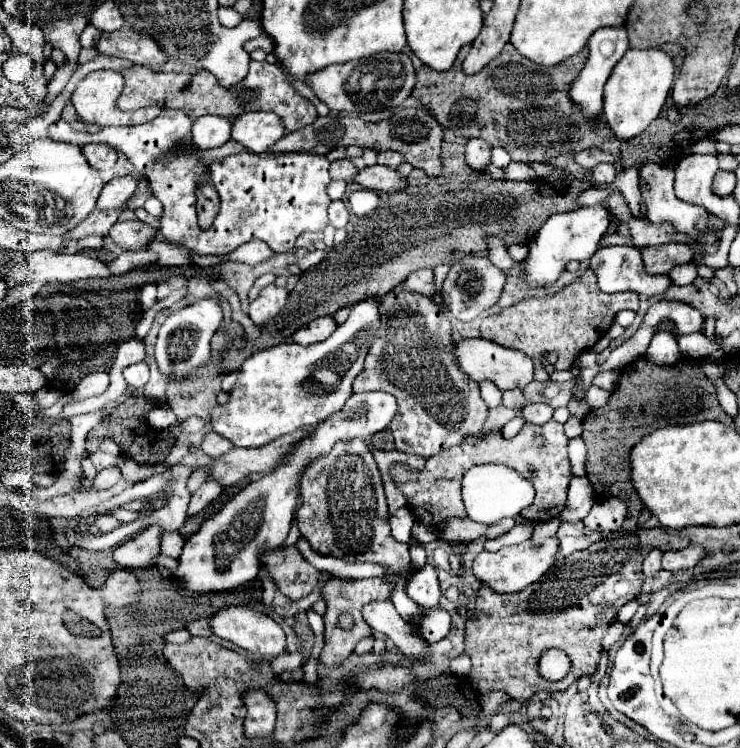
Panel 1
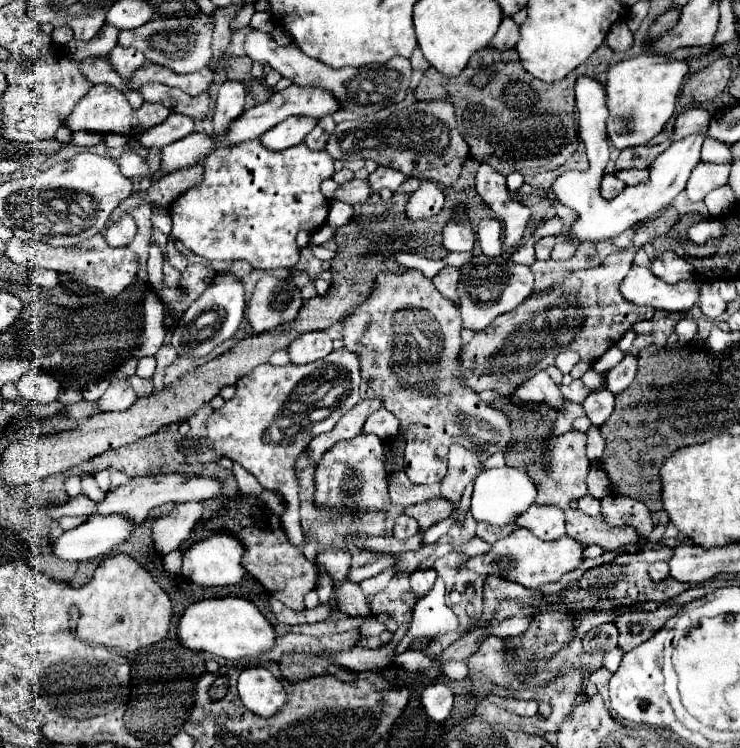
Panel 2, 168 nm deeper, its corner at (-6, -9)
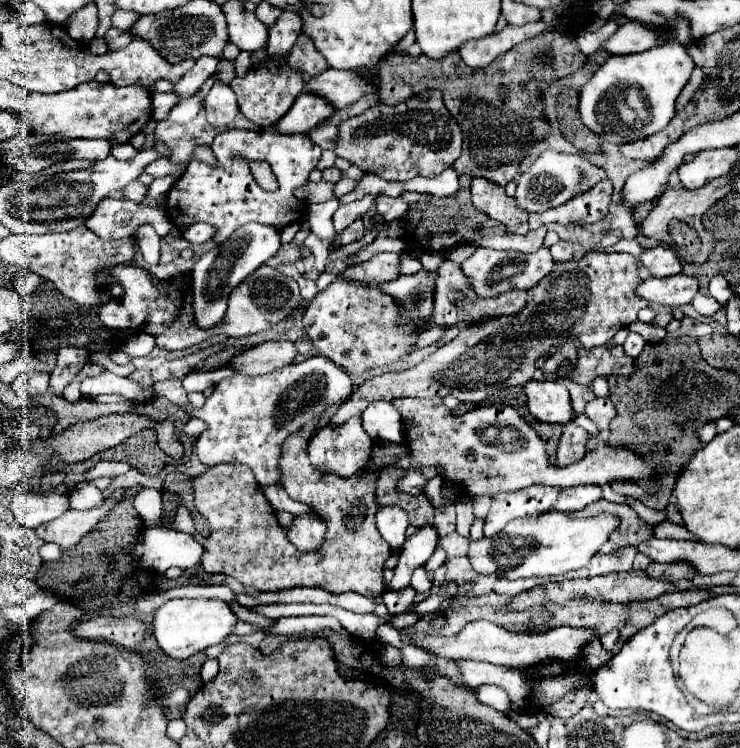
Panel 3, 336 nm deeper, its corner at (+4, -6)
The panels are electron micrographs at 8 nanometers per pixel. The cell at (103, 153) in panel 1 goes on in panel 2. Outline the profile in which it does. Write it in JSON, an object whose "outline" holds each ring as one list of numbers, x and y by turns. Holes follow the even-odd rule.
{"outline":[[127,152,123,154,119,160,119,170,127,176,127,178,141,178,147,176,147,164,143,162,143,158,135,152]]}

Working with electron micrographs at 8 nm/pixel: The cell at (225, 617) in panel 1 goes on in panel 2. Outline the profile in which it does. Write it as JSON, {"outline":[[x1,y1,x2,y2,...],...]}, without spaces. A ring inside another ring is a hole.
{"outline":[[209,598,191,604,179,622,179,642,189,650,209,652,221,658,239,660,247,656,259,656,273,650,277,634,265,620,259,608,245,598]]}

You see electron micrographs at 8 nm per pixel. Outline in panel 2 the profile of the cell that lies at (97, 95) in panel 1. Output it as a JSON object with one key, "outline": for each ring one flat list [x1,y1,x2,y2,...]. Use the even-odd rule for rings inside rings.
{"outline":[[95,84,89,94,85,94,79,104,73,108,73,112,67,116,65,126,69,130,85,130,85,132,115,132,115,134,131,134,137,136,145,132,147,128,153,128,161,124,169,116,169,110,161,104,143,102,139,110,133,110,125,98,125,94,109,84]]}

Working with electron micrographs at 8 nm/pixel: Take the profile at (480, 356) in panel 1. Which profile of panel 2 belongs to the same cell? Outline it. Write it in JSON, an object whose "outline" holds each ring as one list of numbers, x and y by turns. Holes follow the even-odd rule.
{"outline":[[545,370,537,372,533,378,517,386,513,394,525,402,545,402,551,408,557,408,557,410,563,408,563,394,559,392,557,384,549,378]]}

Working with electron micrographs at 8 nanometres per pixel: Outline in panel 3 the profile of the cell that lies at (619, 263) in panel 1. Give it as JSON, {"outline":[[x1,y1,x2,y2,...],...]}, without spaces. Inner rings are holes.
{"outline":[[679,273,673,277,651,277,643,281,637,287,637,295,651,305,667,305,667,307,679,307,685,303,691,303,695,293,699,291,699,279]]}

